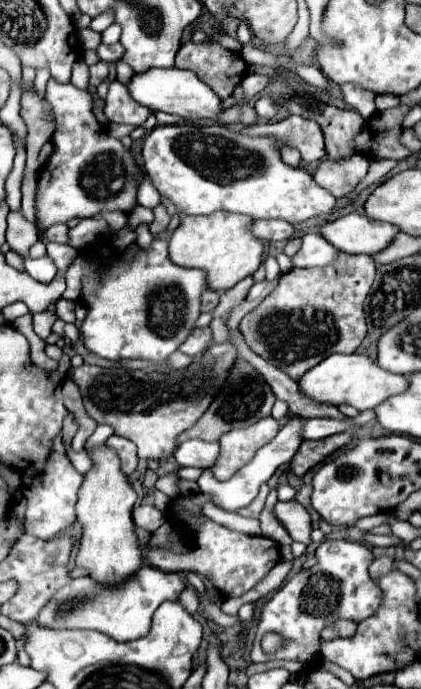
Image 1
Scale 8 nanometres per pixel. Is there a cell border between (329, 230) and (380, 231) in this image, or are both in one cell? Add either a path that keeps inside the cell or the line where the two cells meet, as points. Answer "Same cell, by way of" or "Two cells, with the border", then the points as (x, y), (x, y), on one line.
Same cell, by way of (355, 231)

